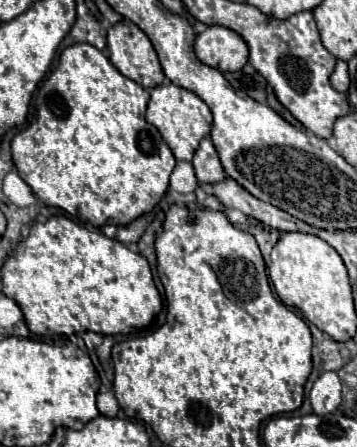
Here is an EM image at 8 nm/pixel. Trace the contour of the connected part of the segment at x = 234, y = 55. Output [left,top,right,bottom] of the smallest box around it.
[194,27,248,73]

